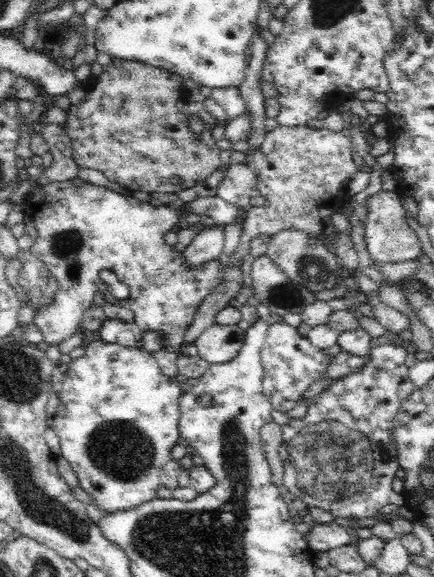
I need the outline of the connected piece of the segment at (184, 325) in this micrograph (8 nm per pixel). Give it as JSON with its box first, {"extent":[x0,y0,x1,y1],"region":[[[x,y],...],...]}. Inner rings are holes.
{"extent":[18,168,241,353],"region":[[[24,168],[18,171],[18,177],[25,183],[34,183],[19,207],[24,212],[23,222],[33,221],[37,230],[37,239],[30,252],[47,265],[59,284],[53,303],[37,309],[34,315],[33,322],[42,331],[45,343],[58,345],[82,331],[80,325],[84,313],[94,305],[95,293],[103,293],[109,303],[130,309],[134,313],[134,322],[143,331],[160,331],[158,335],[164,349],[173,353],[179,351],[198,307],[205,296],[224,280],[227,268],[217,259],[197,270],[189,270],[182,253],[165,242],[165,234],[179,223],[179,219],[183,220],[186,208],[200,216],[212,217],[223,227],[237,221],[241,208],[216,195],[185,203],[180,214],[168,205],[153,206],[77,176],[66,181],[39,184],[37,177],[30,177]],[[103,269],[111,270],[121,283],[127,285],[130,291],[127,299],[117,301],[110,295],[110,286],[99,276]]]}

